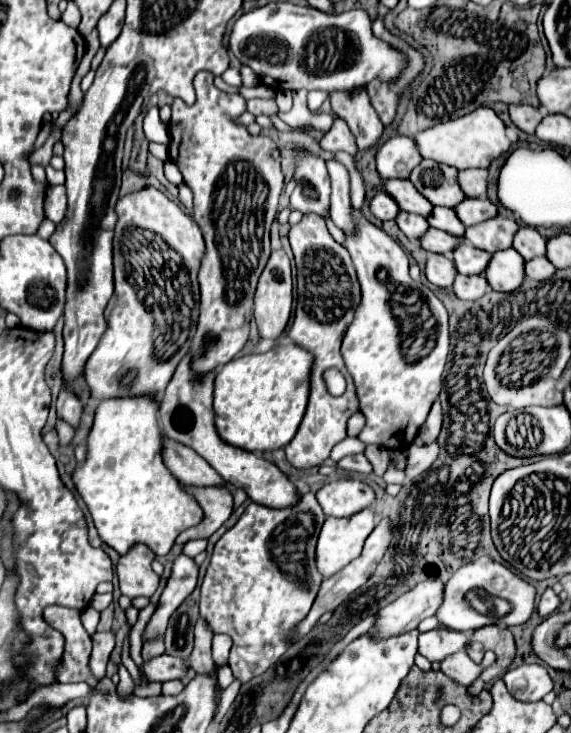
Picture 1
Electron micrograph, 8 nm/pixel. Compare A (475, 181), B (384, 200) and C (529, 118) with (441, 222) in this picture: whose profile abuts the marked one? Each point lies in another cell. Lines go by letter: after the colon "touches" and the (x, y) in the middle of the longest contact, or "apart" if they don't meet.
A: apart
B: apart
C: apart

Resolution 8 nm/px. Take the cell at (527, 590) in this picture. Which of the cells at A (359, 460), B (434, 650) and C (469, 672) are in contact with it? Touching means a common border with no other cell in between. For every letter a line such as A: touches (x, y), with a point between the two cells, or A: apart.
A: apart
B: touches (451, 629)
C: apart

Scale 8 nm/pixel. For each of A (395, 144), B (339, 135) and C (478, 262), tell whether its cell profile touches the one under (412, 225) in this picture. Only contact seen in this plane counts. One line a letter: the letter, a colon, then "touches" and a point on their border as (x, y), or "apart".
A: apart
B: apart
C: apart

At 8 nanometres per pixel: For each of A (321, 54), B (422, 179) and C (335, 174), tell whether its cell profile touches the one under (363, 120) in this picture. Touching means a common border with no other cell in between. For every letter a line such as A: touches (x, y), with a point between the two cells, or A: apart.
A: touches (347, 91)
B: apart
C: apart

